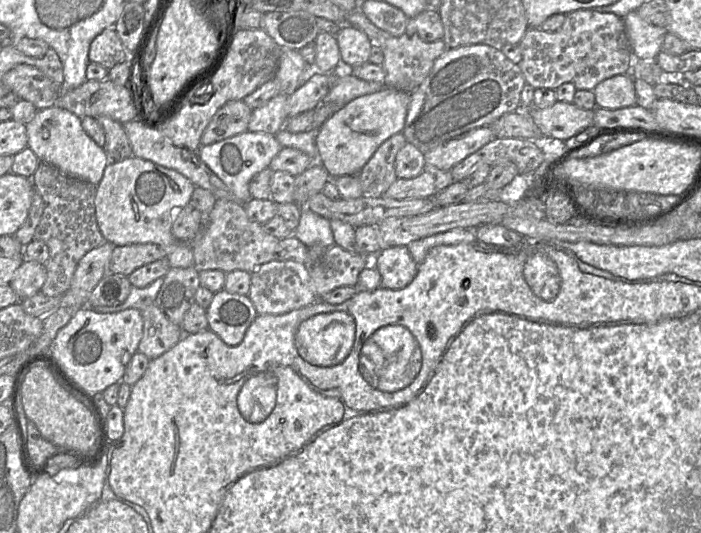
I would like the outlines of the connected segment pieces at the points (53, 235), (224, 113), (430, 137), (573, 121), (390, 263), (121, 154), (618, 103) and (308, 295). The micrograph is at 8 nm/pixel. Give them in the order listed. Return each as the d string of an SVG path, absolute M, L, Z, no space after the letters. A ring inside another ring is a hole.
M40 162L31 181L34 189L41 195L44 204L33 239L43 241L49 249L49 258L44 264L46 279L40 292L46 296L57 296L70 288L79 260L87 252L105 242L95 215L97 186L68 176L46 162Z
M243 100L226 103L216 112L203 132L201 146L214 144L247 131L252 111Z
M486 44L447 48L422 84L410 93L403 136L424 154L449 139L522 109L520 96L525 84L519 64L510 61L500 49Z
M557 101L547 108L532 107L529 112L544 139L565 141L594 122L593 110L581 109L574 103Z
M407 246L384 247L372 257L381 276L382 288L397 290L406 287L415 278L419 264L412 258Z
M106 116L95 118L105 133L104 150L111 162L124 161L133 156L132 147L123 124Z
M619 74L601 81L593 90L598 108L616 110L636 104L634 80Z
M293 260L270 261L250 274L248 297L258 315L284 314L310 305L319 299L311 286L309 267L306 264Z

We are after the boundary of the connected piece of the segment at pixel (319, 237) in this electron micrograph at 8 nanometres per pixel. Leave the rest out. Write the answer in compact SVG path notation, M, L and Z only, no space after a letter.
M306 207L302 208L300 221L293 235L308 247L318 243L329 248L335 244L330 220Z

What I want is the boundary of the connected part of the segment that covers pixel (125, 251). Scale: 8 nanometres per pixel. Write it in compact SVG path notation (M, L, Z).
M153 243L118 246L112 251L107 273L127 277L137 268L166 256L166 250Z

